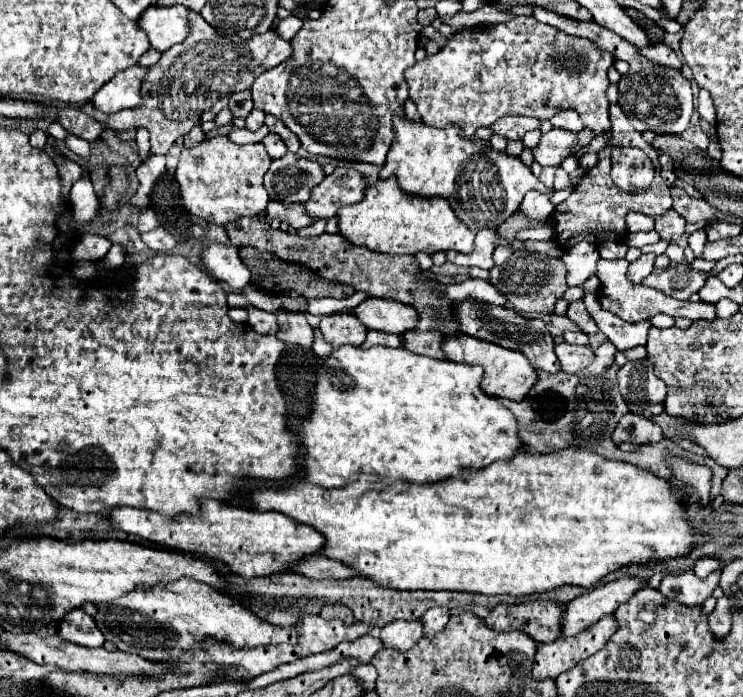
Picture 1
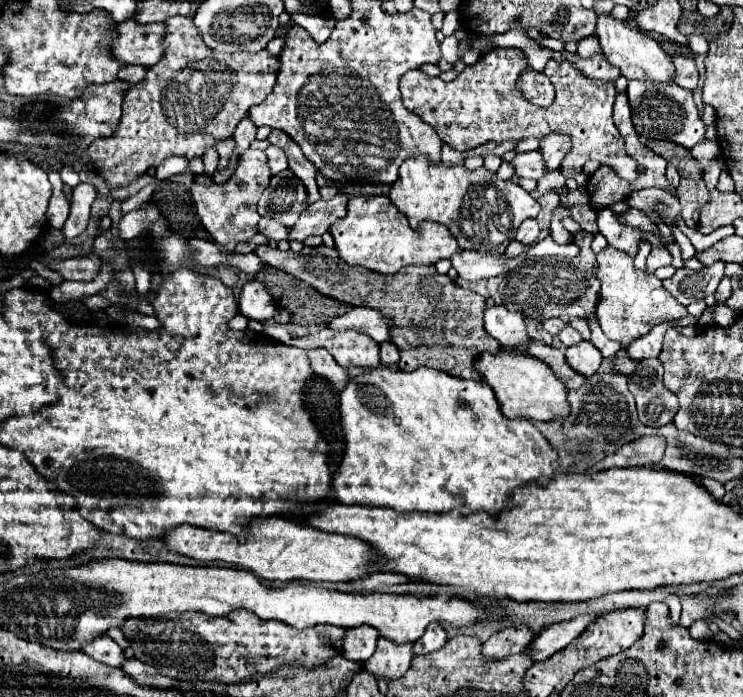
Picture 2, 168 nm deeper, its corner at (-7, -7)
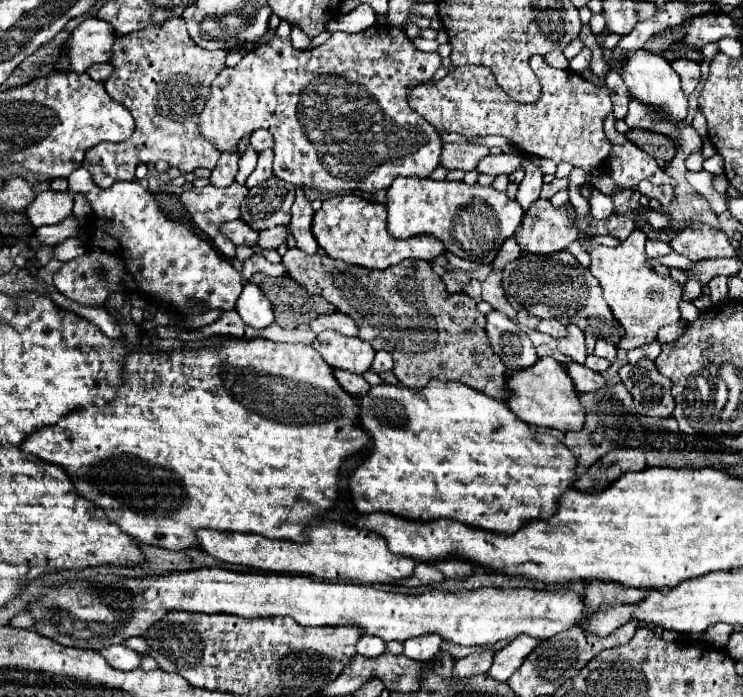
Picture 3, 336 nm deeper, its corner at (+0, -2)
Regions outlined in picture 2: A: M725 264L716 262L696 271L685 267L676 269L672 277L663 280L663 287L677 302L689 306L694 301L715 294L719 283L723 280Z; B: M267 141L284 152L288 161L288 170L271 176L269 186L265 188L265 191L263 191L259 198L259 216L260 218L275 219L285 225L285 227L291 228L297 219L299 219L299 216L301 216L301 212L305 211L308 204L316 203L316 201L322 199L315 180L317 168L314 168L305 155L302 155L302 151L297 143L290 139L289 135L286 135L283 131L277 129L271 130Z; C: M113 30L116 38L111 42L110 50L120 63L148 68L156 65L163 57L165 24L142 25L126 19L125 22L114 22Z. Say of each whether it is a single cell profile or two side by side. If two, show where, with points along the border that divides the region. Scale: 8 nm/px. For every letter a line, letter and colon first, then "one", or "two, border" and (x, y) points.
A: one
B: two, border (288, 169), (300, 180), (304, 187), (307, 204)
C: one

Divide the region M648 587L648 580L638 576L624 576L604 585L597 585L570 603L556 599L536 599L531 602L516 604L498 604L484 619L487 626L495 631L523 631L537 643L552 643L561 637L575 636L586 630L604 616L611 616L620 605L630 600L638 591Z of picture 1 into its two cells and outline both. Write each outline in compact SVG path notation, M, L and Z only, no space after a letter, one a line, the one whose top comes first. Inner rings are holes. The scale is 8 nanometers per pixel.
M624 576L604 585L597 585L565 605L561 637L575 636L604 616L611 616L620 605L638 591L648 587L648 580Z
M536 599L516 604L498 604L484 619L495 631L523 631L537 643L552 643L561 639L565 603L556 599Z

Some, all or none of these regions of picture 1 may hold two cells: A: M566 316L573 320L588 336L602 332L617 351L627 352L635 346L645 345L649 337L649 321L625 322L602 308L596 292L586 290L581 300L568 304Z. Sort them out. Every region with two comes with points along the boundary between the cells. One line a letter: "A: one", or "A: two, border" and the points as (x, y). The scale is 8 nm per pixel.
A: two, border (581, 299), (586, 311), (599, 330)

